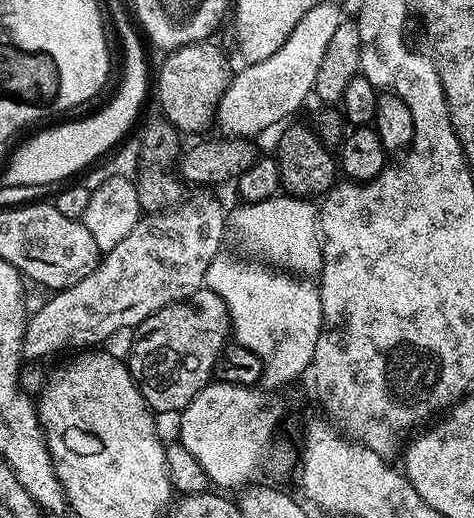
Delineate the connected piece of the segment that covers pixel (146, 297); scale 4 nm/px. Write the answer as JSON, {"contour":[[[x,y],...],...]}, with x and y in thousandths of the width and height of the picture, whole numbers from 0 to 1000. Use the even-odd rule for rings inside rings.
{"contour":[[[399,378],[378,398],[352,407],[297,417],[289,434],[241,481],[222,486],[198,527],[184,529],[162,550],[108,568],[105,575],[53,622],[44,687],[84,693],[143,670],[181,674],[209,668],[241,639],[289,631],[310,610],[407,569],[430,550],[430,533],[449,500],[466,486],[464,469],[477,458],[477,407],[443,380]]]}

